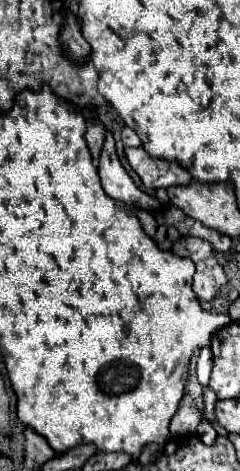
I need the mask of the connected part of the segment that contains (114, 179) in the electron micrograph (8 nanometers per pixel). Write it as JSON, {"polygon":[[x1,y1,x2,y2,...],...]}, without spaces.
{"polygon":[[108,131,104,145,102,145,102,155,100,155,100,165,98,165,98,175,102,179,102,187,104,191,118,201,124,201,128,205,140,207,140,209,148,209,154,211,160,207,158,199,148,197,146,193,142,193,134,181,130,179,130,175,126,173,126,169,122,167,118,155,116,155,116,147,114,147,114,133]]}

